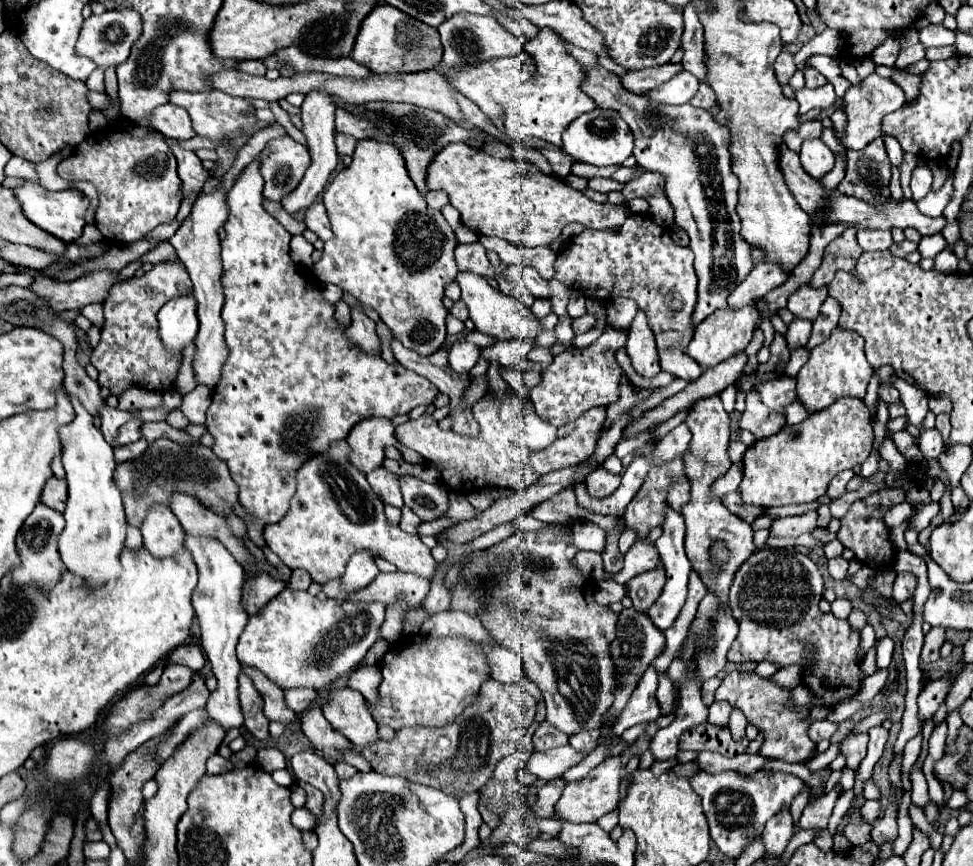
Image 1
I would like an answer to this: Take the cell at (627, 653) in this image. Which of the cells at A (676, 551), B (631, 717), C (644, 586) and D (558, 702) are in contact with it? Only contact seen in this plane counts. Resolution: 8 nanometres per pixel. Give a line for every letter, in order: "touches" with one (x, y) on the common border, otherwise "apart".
A: touches (652, 622)
B: touches (627, 703)
C: touches (638, 609)
D: touches (614, 671)

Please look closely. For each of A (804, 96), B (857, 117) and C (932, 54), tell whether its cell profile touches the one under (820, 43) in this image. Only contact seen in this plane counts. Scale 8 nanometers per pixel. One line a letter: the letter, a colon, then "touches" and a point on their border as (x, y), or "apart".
A: apart
B: apart
C: apart

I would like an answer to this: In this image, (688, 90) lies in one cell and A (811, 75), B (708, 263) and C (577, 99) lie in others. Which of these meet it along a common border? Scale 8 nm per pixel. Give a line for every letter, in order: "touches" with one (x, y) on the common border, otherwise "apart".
A: apart
B: touches (664, 103)
C: apart

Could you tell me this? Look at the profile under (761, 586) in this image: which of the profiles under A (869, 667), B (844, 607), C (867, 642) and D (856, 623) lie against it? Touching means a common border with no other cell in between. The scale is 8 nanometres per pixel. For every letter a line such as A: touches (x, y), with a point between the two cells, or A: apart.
A: touches (862, 668)
B: touches (837, 617)
C: touches (860, 645)
D: touches (852, 627)

